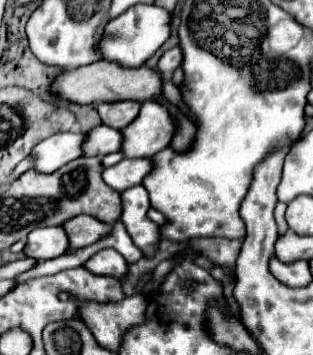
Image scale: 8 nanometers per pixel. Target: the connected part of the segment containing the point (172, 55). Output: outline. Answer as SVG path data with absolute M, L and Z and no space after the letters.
M174 47L174 49L166 51L166 53L160 57L158 69L160 69L162 73L168 73L168 75L170 75L180 63L182 63L182 51L180 51L180 47Z

